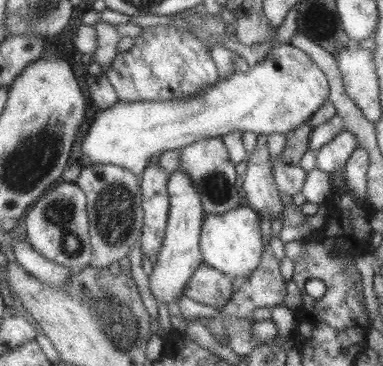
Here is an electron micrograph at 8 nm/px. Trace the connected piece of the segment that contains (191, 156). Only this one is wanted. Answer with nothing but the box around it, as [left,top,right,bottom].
[177,137,243,215]

